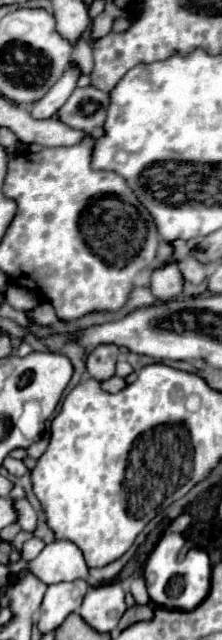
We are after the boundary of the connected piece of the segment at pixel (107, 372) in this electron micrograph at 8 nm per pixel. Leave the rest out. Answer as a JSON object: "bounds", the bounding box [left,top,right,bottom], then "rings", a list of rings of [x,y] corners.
{"bounds":[86,344,118,382],"rings":[[[98,344],[86,358],[86,372],[104,382],[116,374],[116,360],[118,360],[118,346],[116,344]]]}

